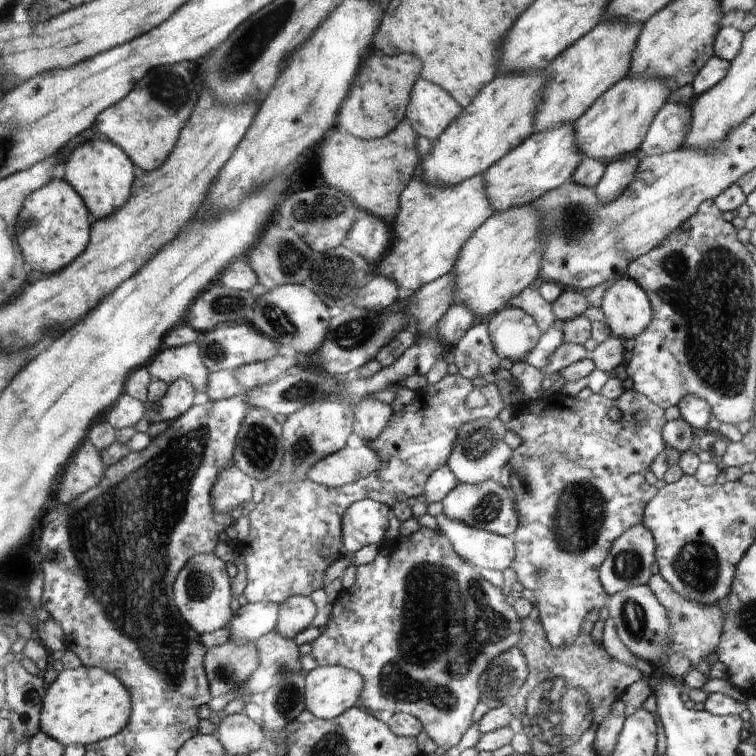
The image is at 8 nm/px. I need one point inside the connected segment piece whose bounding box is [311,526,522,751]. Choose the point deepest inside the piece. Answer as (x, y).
(418, 623)

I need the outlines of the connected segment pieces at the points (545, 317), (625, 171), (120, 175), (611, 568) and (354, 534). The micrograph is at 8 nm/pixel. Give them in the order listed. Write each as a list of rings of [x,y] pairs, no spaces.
[[[537,285],[526,288],[511,301],[509,306],[520,308],[529,314],[536,321],[542,334],[558,324],[557,317],[554,316],[553,305],[541,295],[541,292],[538,292]]]
[[[639,153],[626,155],[608,165],[604,178],[596,186],[597,197],[603,205],[616,200],[630,186],[630,182],[634,180],[634,172],[640,164],[640,157]]]
[[[90,140],[72,152],[66,165],[65,178],[81,193],[98,220],[116,214],[130,200],[136,182],[136,168],[130,156],[114,142]]]
[[[643,524],[632,526],[624,534],[620,534],[612,544],[606,560],[598,569],[600,584],[608,596],[612,596],[626,588],[647,585],[652,576],[650,566],[655,561],[656,544],[652,533]]]
[[[365,498],[358,500],[350,512],[346,512],[346,550],[358,552],[368,544],[382,540],[388,528],[390,508],[386,504]]]

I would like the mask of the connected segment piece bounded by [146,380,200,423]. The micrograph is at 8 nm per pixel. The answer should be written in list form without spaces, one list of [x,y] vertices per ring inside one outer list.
[[[178,380],[171,385],[168,394],[160,400],[149,404],[147,418],[153,422],[170,422],[182,418],[196,402],[198,388],[188,380]]]

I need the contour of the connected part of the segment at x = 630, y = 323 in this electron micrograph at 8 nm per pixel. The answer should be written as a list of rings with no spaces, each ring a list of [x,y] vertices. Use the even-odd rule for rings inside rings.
[[[629,276],[611,283],[600,309],[614,334],[624,340],[636,339],[653,320],[648,293]]]

